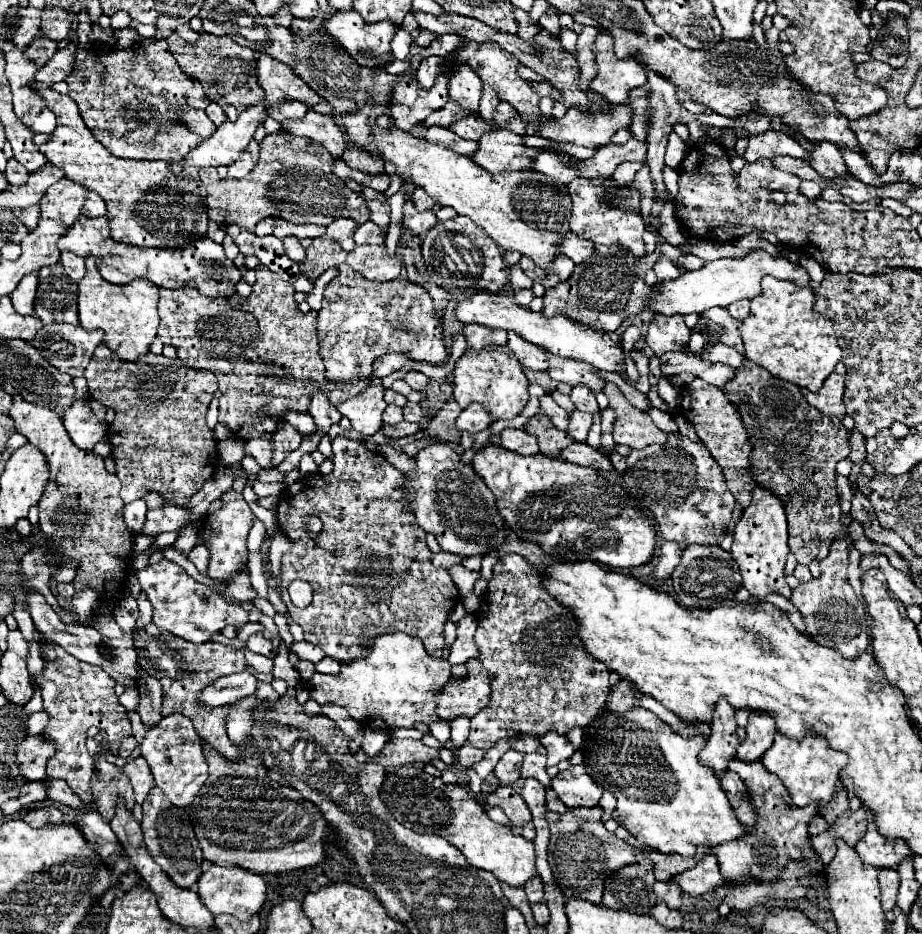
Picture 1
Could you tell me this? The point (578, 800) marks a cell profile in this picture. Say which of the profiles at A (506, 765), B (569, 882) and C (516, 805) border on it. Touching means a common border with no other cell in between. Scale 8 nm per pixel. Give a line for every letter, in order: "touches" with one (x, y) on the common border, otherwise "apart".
A: apart
B: touches (583, 806)
C: apart

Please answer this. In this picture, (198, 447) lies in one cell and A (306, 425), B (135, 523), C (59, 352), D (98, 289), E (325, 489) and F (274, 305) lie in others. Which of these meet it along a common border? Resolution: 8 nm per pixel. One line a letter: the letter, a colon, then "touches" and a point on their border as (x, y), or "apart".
A: apart
B: touches (134, 500)
C: touches (86, 365)
D: touches (133, 361)
E: apart
F: touches (200, 369)

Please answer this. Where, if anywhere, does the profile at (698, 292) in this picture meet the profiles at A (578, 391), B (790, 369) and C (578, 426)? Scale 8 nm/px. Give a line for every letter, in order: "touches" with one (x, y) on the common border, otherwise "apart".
A: apart
B: touches (776, 278)
C: apart

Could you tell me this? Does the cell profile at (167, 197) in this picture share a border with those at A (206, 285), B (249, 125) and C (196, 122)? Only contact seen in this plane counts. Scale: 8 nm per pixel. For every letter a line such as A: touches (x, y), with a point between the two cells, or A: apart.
A: touches (141, 247)
B: touches (187, 166)
C: apart

